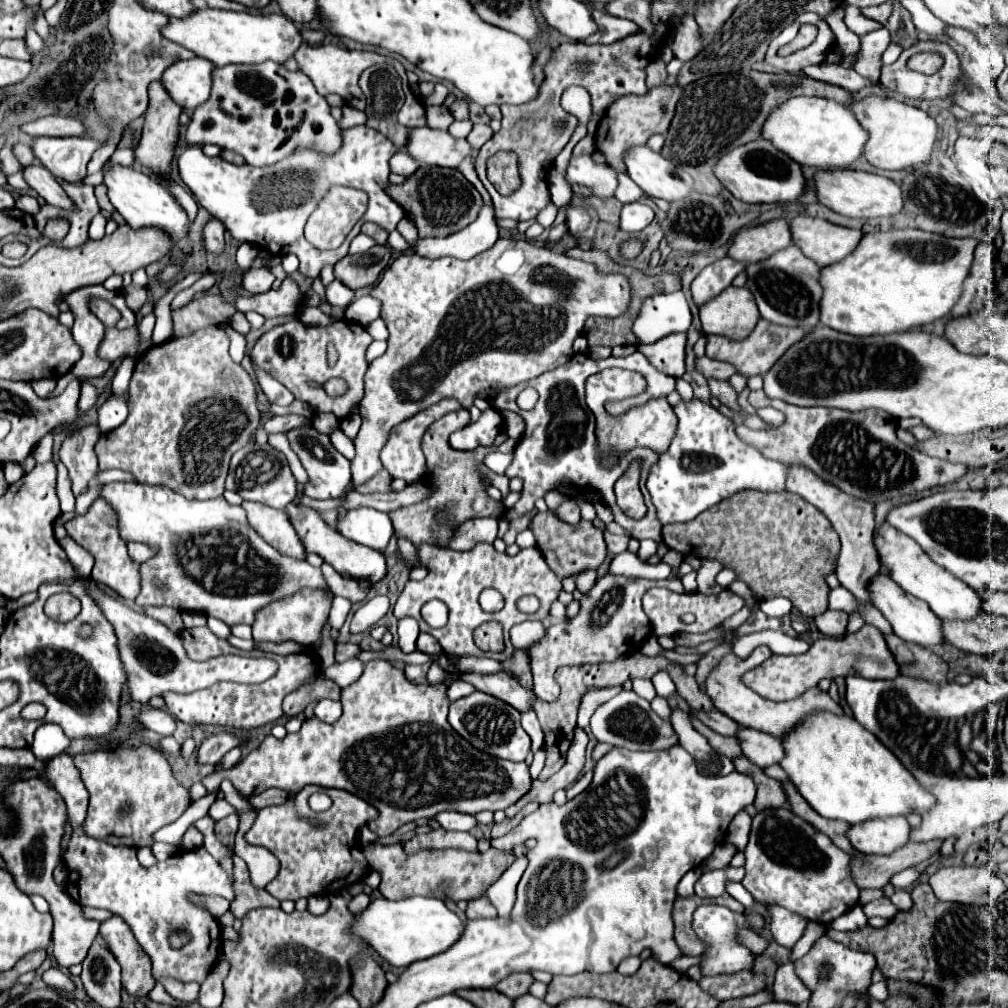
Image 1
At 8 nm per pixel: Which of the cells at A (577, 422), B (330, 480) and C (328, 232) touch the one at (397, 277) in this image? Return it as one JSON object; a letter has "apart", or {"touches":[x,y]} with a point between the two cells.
{"A":{"touches":[531,379]},"B":{"touches":[351,474]},"C":"apart"}

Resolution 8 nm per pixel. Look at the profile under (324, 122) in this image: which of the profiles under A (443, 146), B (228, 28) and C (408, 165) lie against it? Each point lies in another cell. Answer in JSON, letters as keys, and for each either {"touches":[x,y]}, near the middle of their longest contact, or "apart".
{"A":"apart","B":{"touches":[251,63]},"C":"apart"}

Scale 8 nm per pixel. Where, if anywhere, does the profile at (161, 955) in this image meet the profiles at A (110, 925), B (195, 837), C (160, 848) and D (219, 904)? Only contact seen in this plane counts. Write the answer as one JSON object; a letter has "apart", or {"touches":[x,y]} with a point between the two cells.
{"A":{"touches":[137,943]},"B":{"touches":[194,848]},"C":{"touches":[167,858]},"D":{"touches":[216,894]}}

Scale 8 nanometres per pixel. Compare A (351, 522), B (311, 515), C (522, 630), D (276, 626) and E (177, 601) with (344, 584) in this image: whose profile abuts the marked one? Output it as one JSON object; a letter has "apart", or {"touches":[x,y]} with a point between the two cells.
{"A":"apart","B":{"touches":[344,575]},"C":"apart","D":{"touches":[331,590]},"E":{"touches":[323,577]}}

